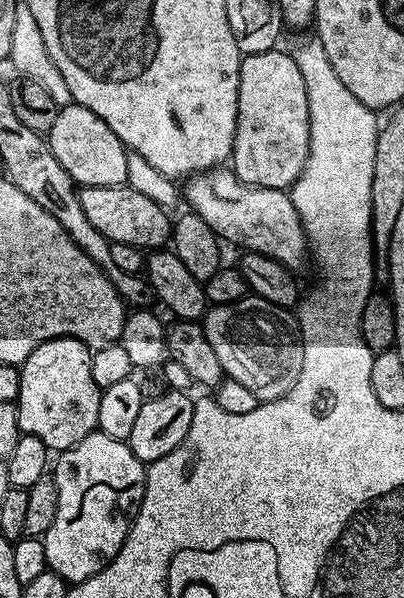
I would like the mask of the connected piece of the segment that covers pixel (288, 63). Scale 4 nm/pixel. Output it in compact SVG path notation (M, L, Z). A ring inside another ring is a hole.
M279 48L265 53L249 53L241 60L238 79L238 119L232 144L230 168L242 183L254 187L287 190L298 179L308 158L310 147L310 111L306 99L306 82L291 52L280 53Z

